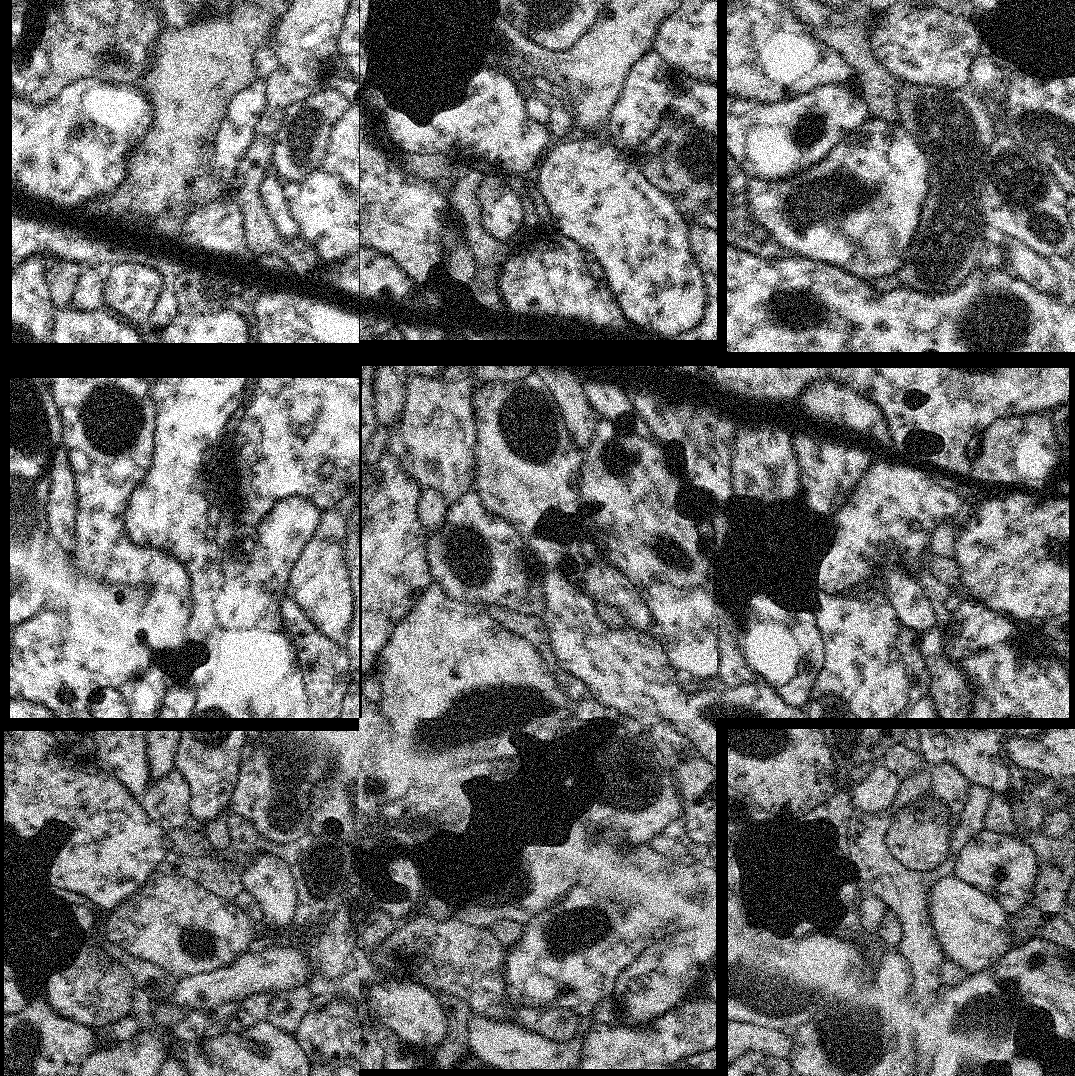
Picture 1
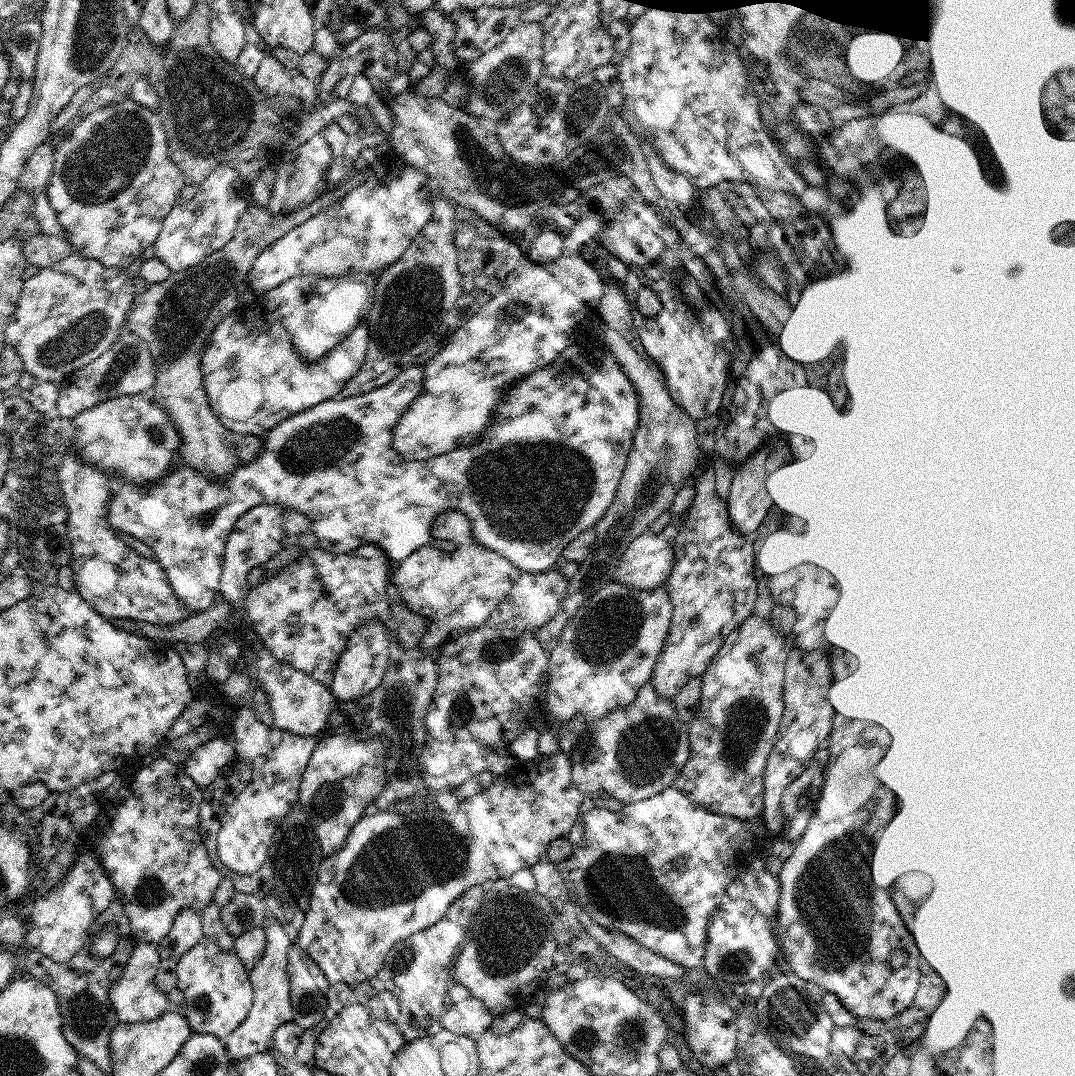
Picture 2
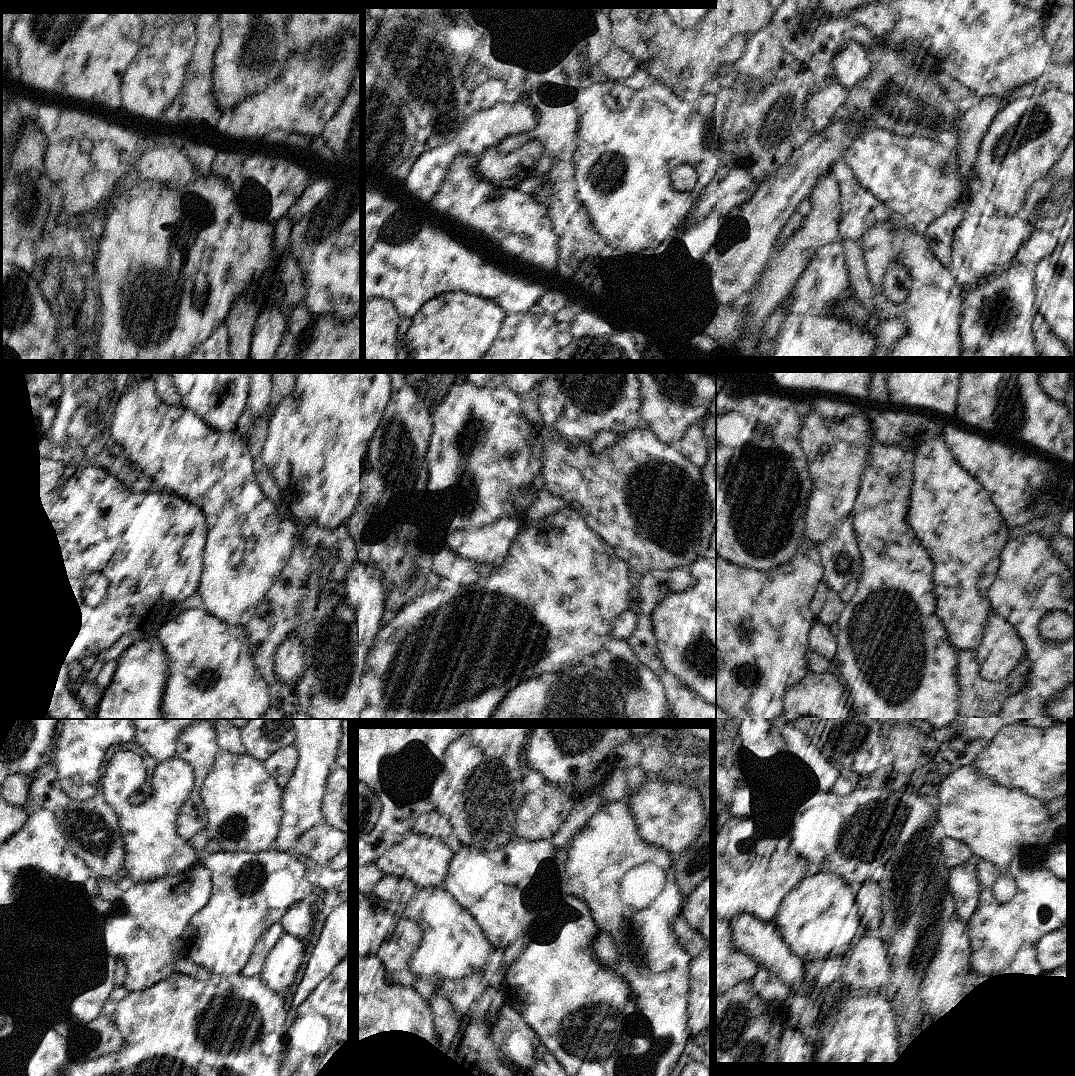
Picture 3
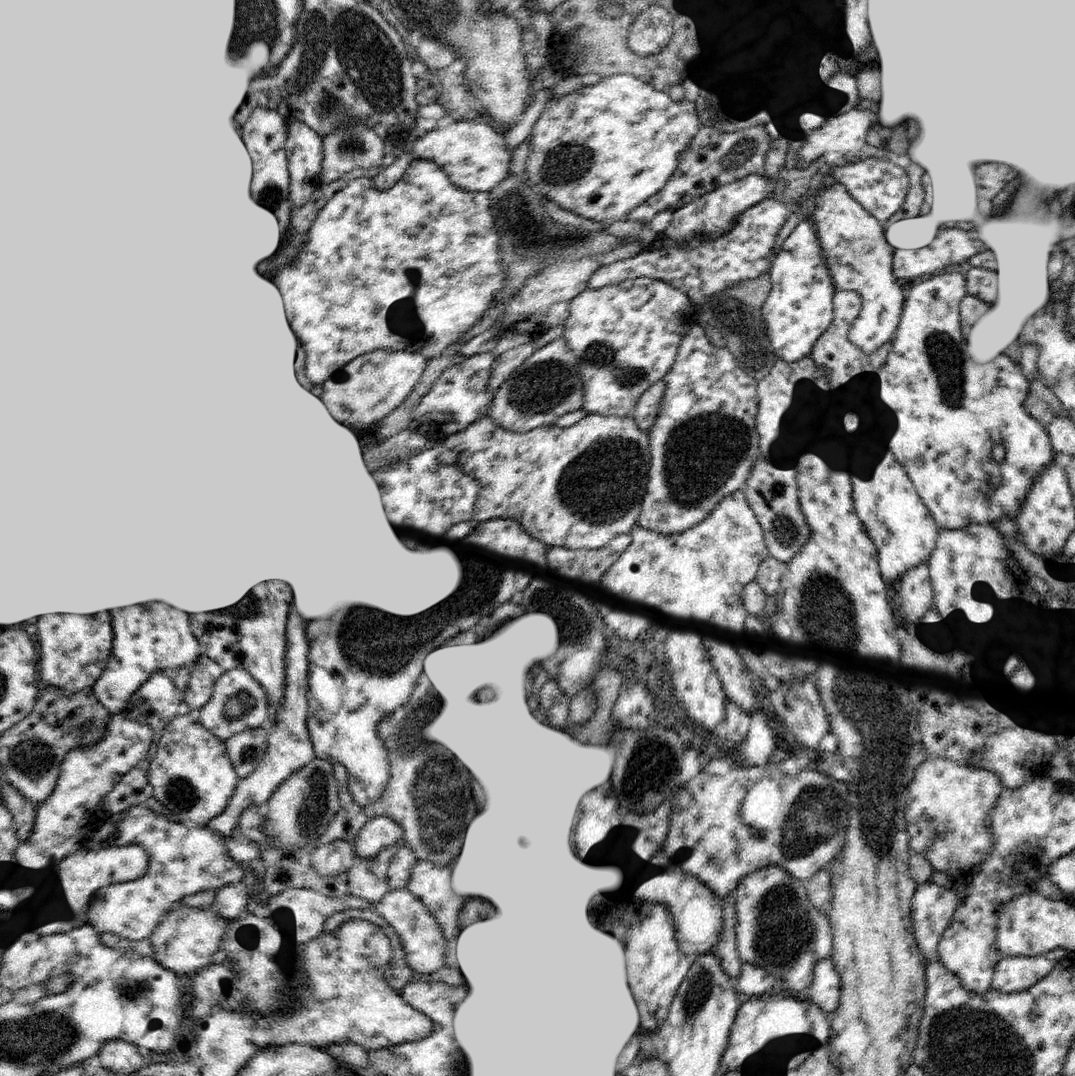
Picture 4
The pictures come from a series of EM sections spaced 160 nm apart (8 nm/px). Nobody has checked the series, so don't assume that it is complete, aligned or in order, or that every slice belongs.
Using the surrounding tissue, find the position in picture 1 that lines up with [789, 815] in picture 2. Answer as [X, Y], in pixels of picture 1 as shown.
[320, 671]

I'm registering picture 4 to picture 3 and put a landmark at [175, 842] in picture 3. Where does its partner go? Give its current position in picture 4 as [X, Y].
[122, 800]

